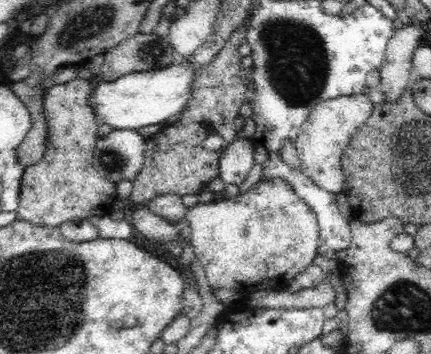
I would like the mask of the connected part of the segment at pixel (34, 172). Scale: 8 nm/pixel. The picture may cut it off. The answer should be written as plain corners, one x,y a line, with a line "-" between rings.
75,78
65,84
55,84
45,92
43,110
47,118
47,150
45,158
41,158
37,164
27,166
21,178
21,202
17,216
19,220
33,222
35,226
47,226
47,228
59,228
65,222
81,222
89,220
89,216
107,216
111,212
113,202
117,200
117,186
99,176
97,168
93,168
93,156
99,140
99,116
95,116
93,106
89,104
91,92
95,88
85,78

